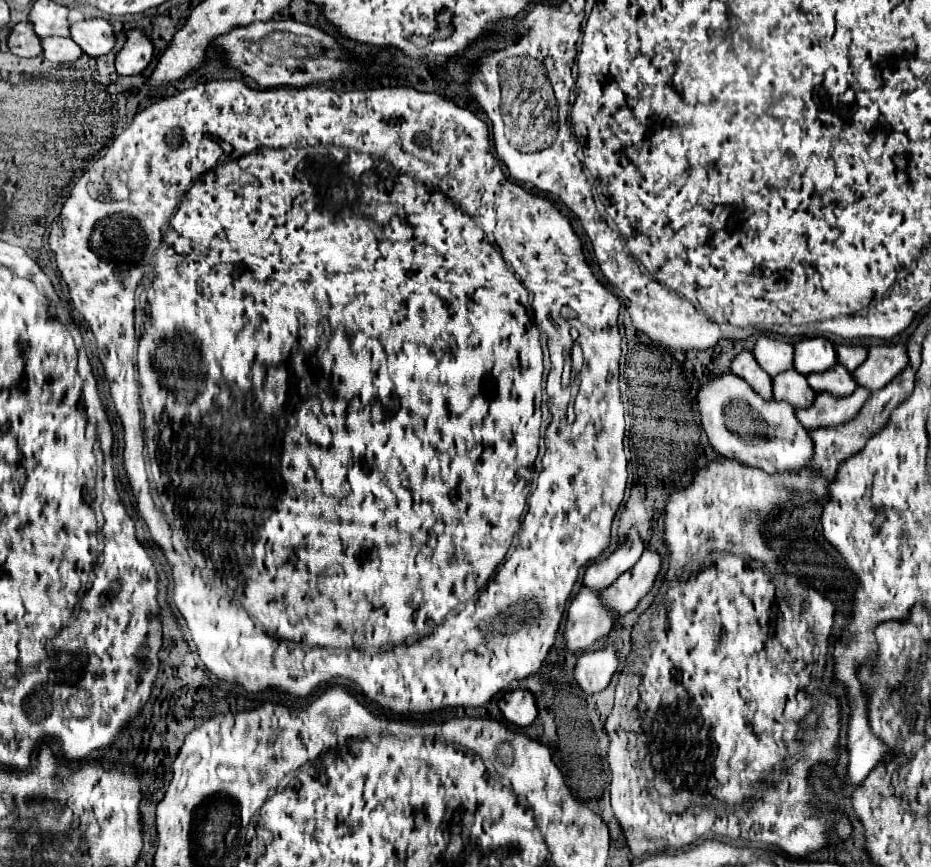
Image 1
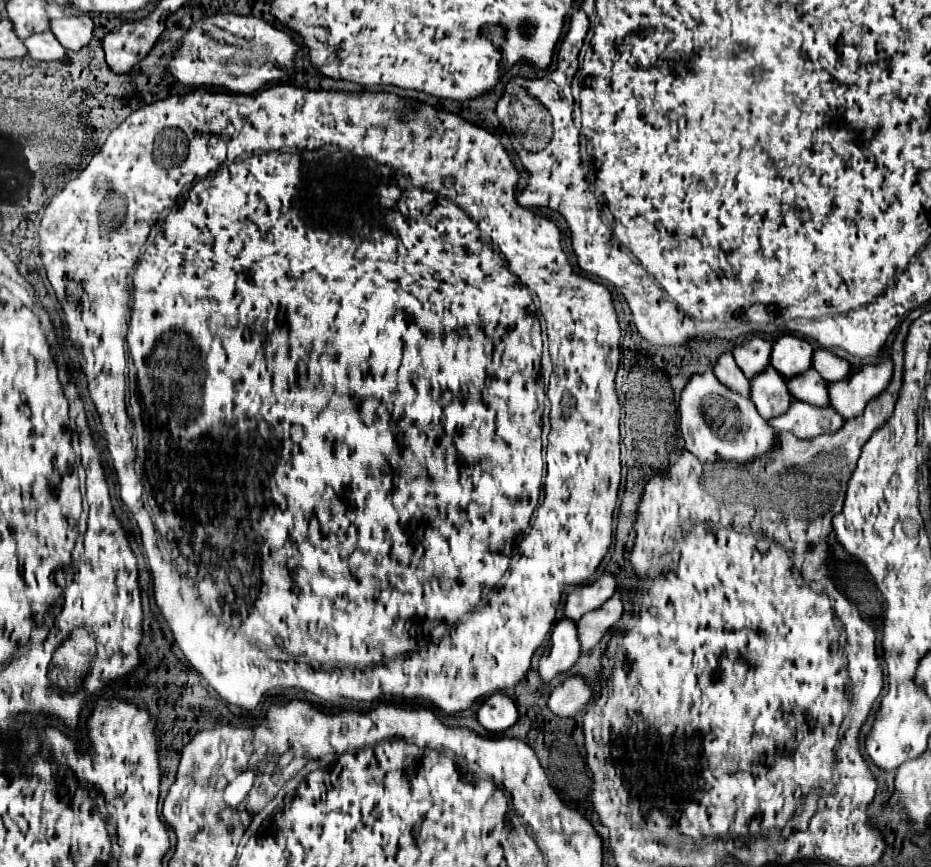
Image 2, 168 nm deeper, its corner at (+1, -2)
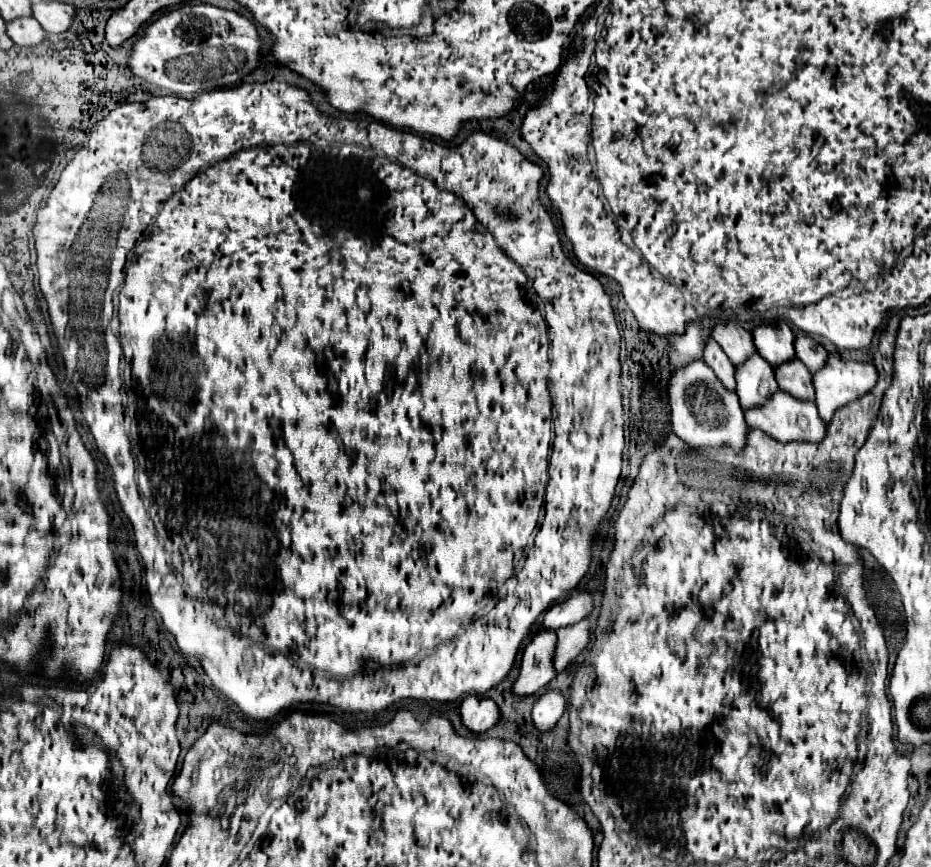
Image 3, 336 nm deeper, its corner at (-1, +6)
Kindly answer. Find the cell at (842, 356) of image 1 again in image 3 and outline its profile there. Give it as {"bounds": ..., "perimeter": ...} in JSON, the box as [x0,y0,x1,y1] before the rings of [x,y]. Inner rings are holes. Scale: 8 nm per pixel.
{"bounds":[794,335,828,371],"perimeter":[[[796,335],[794,339],[794,347],[796,347],[796,359],[800,359],[808,371],[818,371],[820,367],[824,367],[826,359],[828,359],[828,351],[820,345],[814,343],[814,339],[806,337],[806,335]]]}

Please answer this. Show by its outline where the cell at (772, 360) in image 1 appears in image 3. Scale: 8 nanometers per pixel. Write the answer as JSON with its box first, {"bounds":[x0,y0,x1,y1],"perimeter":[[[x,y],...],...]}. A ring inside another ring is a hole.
{"bounds":[710,323,756,365],"perimeter":[[[732,323],[716,325],[710,337],[722,347],[722,351],[728,355],[728,359],[732,359],[734,365],[740,365],[742,361],[746,361],[750,355],[756,353],[752,345],[752,335],[740,325],[732,325]]]}

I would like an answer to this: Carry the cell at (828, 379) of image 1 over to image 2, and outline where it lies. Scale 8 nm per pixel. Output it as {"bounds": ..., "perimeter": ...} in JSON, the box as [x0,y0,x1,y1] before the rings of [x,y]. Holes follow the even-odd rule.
{"bounds":[786,369,830,407],"perimeter":[[[814,369],[788,379],[786,385],[790,387],[790,393],[800,401],[806,401],[818,407],[826,407],[830,403],[830,395],[826,395],[828,383]]]}

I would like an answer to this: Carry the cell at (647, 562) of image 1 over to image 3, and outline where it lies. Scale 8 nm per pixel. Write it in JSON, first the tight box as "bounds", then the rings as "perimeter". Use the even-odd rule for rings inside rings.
{"bounds":[556,619,588,673],"perimeter":[[[588,619],[556,631],[556,673],[562,673],[588,643]]]}

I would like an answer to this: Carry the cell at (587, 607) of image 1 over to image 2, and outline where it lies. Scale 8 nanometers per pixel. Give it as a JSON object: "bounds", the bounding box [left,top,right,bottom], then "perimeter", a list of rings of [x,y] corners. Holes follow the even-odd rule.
{"bounds":[540,617,582,681],"perimeter":[[[560,617],[550,635],[550,651],[540,659],[542,681],[552,681],[556,675],[568,671],[582,655],[578,639],[578,625],[572,619]]]}

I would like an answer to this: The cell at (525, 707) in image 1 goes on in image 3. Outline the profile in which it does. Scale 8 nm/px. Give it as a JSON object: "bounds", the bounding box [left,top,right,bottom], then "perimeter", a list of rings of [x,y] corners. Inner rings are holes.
{"bounds":[460,697,500,733],"perimeter":[[[466,697],[460,703],[460,717],[466,729],[470,729],[472,733],[484,733],[498,723],[500,713],[496,703],[490,699]]]}

